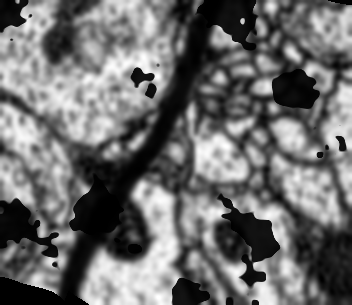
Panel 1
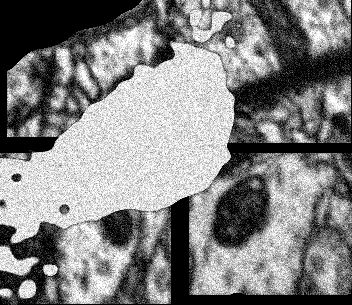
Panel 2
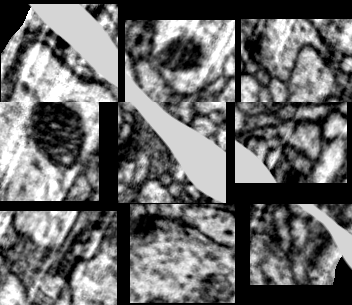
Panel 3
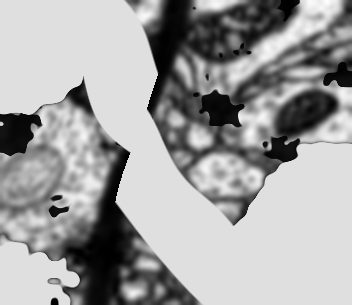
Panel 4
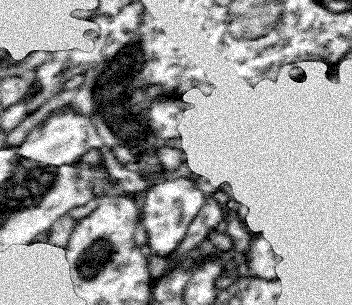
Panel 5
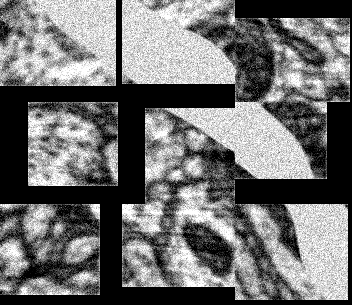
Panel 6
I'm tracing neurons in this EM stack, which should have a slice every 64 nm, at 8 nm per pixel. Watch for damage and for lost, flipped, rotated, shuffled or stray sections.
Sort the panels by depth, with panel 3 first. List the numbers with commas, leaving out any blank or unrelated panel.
3, 2, 1, 5, 4, 6

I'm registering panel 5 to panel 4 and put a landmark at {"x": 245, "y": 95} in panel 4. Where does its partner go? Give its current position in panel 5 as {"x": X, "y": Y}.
{"x": 82, "y": 211}

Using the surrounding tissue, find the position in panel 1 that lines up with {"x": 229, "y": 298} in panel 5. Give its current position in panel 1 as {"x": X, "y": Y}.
{"x": 322, "y": 131}

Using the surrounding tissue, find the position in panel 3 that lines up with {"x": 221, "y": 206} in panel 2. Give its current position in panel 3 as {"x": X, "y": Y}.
{"x": 73, "y": 119}

